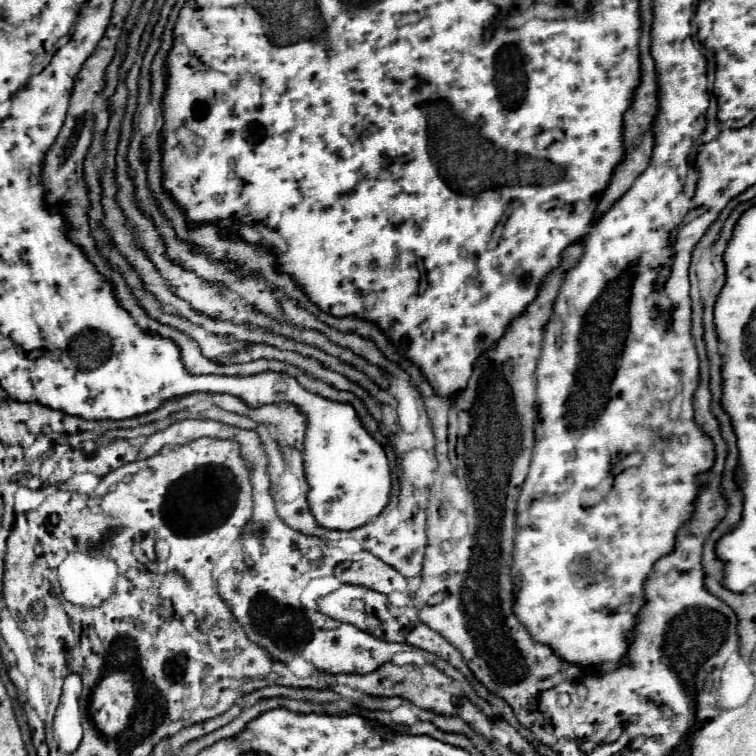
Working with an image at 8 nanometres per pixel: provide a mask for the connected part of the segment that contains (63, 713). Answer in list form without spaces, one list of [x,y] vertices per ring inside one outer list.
[[[69,675],[65,679],[61,703],[57,707],[53,723],[53,739],[63,755],[75,753],[83,737],[83,723],[77,703],[79,695],[81,695],[81,679],[79,675]]]

